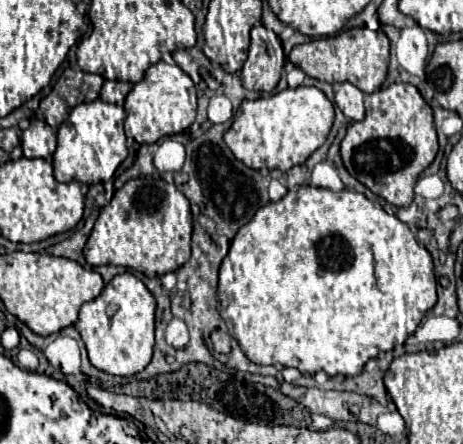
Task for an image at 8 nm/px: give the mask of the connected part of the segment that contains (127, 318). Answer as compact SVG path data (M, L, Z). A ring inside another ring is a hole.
M131 272L117 274L95 300L81 306L77 326L95 368L117 376L137 374L151 362L155 346L155 298Z

